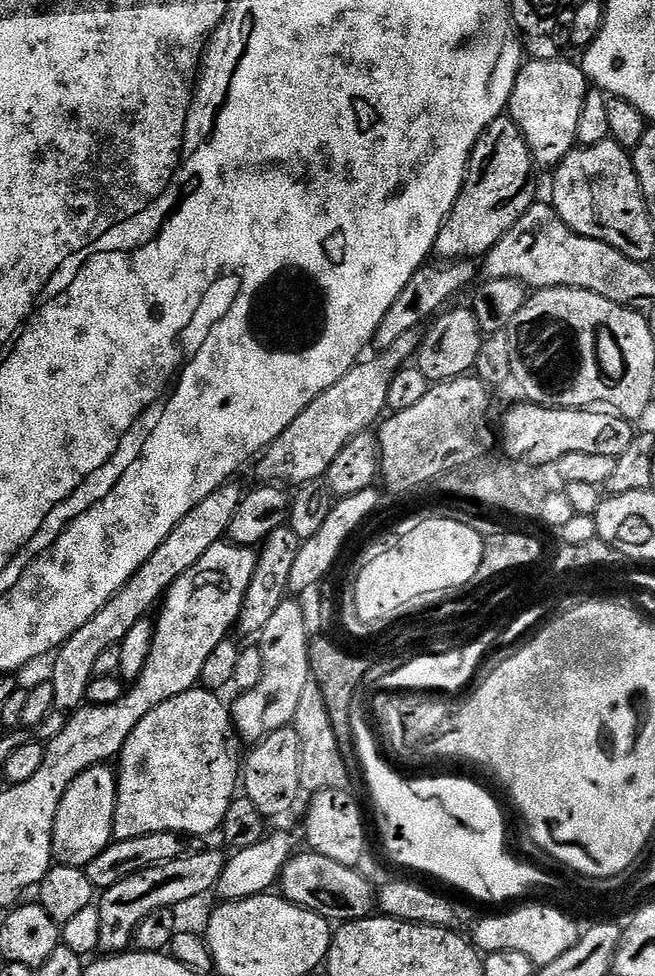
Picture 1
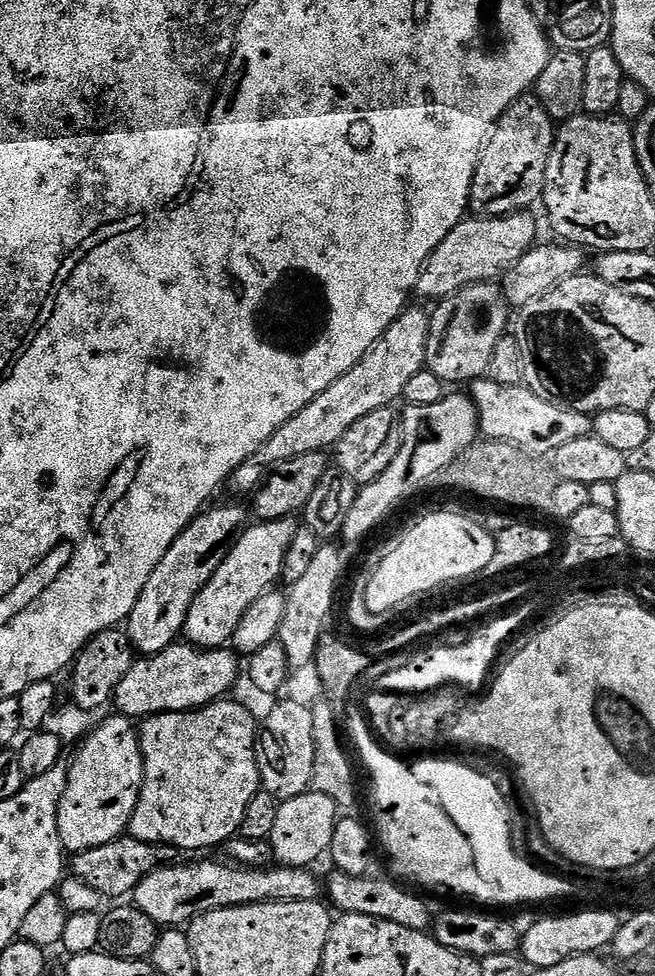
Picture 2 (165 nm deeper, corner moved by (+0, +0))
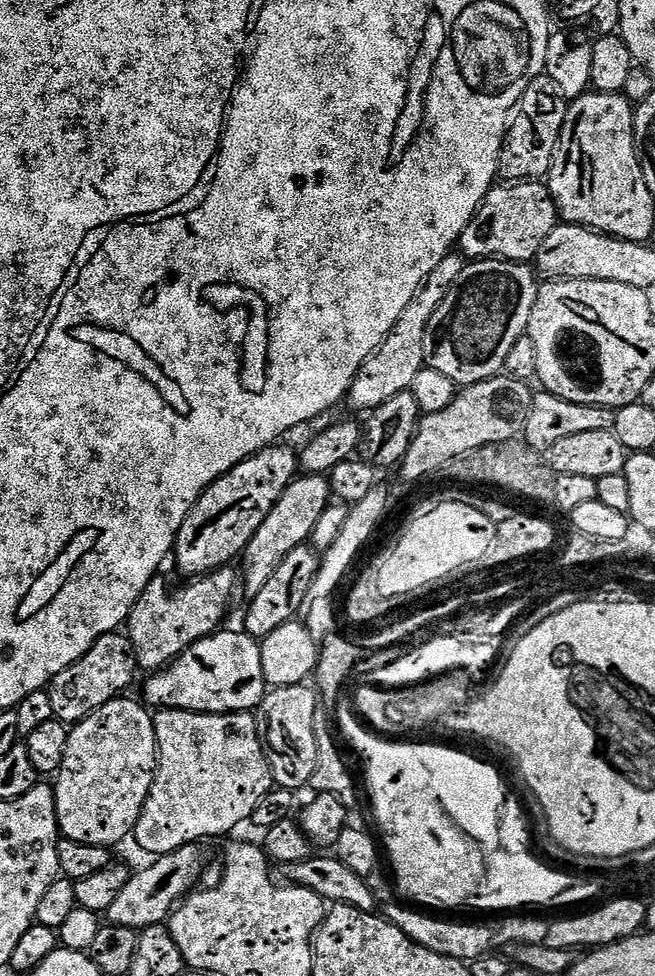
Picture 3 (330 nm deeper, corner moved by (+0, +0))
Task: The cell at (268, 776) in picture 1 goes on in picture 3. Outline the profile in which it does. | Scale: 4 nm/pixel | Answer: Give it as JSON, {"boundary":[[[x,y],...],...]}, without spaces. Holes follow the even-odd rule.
{"boundary":[[[307,683],[272,688],[261,702],[256,716],[260,741],[270,762],[272,779],[281,788],[307,789],[318,766],[318,738],[314,734],[314,718],[318,715],[318,693]]]}

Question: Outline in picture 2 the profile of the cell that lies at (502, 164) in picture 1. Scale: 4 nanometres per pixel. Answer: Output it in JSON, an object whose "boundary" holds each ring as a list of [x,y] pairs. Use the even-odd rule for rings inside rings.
{"boundary":[[[519,96],[496,123],[480,155],[468,199],[469,209],[482,216],[509,216],[511,212],[531,209],[531,204],[543,197],[546,166],[557,131],[539,96]]]}

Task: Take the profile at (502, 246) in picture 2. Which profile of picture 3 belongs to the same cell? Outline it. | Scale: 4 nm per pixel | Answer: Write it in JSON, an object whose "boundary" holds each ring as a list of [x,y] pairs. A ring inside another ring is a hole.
{"boundary":[[[500,182],[486,194],[484,203],[460,236],[459,251],[469,261],[513,260],[519,264],[535,261],[542,242],[558,223],[556,203],[544,182]]]}

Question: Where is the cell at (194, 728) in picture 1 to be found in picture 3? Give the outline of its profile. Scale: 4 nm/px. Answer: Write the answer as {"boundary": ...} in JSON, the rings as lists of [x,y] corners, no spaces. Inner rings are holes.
{"boundary":[[[165,708],[157,711],[154,716],[154,730],[156,731],[156,777],[150,786],[150,794],[140,811],[140,817],[136,823],[134,841],[144,852],[149,852],[149,857],[155,858],[165,856],[174,850],[184,848],[188,844],[199,845],[200,840],[207,836],[224,836],[227,832],[235,830],[239,824],[247,825],[254,814],[254,806],[266,798],[266,794],[274,786],[270,762],[264,753],[264,743],[260,741],[260,731],[256,725],[256,716],[247,712],[225,712],[217,714],[214,712],[183,712],[177,708]]]}

